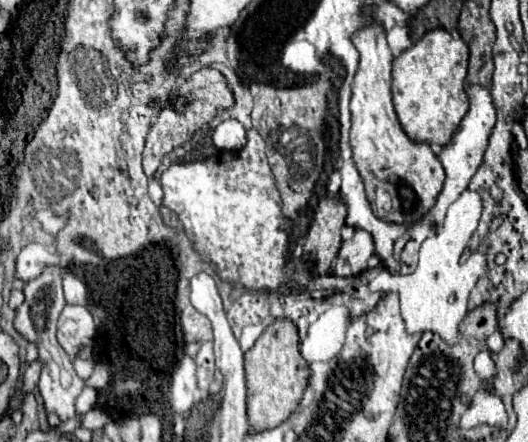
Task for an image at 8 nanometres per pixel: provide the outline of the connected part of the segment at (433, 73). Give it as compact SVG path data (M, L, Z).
M444 29L428 31L416 45L406 49L392 65L392 97L394 109L412 141L436 143L440 147L452 141L452 133L460 129L464 113L468 113L468 93L464 87L468 71L468 45L454 39Z

